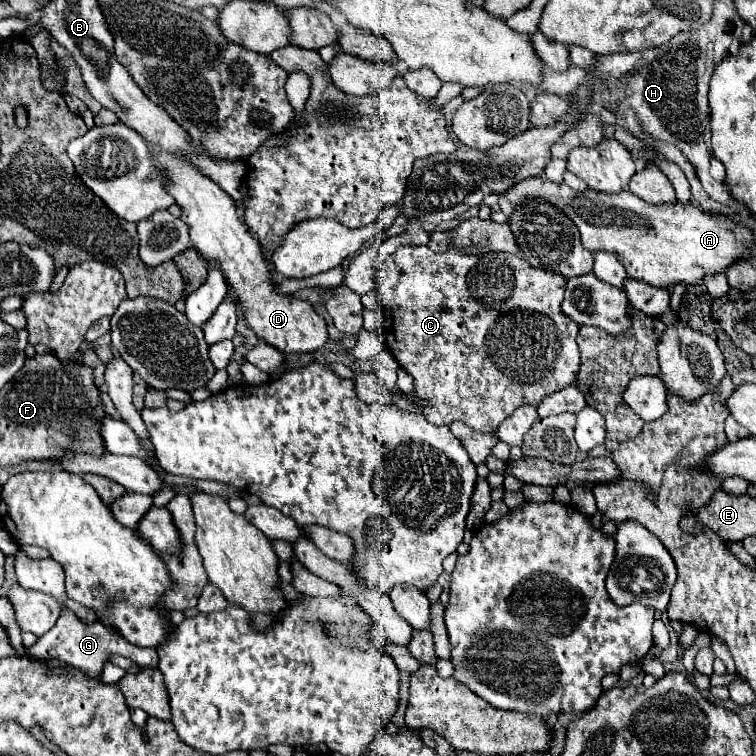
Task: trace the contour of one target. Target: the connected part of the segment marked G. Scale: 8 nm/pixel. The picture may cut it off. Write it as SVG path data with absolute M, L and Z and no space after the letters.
M64 609L56 627L52 627L46 635L42 635L38 639L36 645L28 647L28 653L32 657L38 657L38 659L60 659L72 667L78 667L80 671L84 671L88 677L98 677L106 659L116 653L126 658L131 659L134 663L139 665L145 665L146 667L158 666L158 655L156 655L156 649L144 649L144 647L138 647L129 643L118 631L114 631L114 627L108 627L108 625L102 625L102 623L92 623L92 625L86 625L82 623L70 609Z

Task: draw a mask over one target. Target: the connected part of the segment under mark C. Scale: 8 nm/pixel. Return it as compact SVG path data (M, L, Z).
M420 245L420 247L402 247L392 257L378 263L378 279L380 279L380 333L382 333L382 339L392 351L392 355L398 359L400 367L414 377L414 387L416 387L414 397L430 401L426 419L432 425L444 427L452 421L464 421L468 427L476 431L494 435L498 425L506 417L510 417L514 409L518 409L520 405L524 403L538 405L546 395L576 381L578 367L580 367L580 351L578 351L576 337L578 337L580 327L562 311L562 301L564 301L564 291L566 291L566 281L568 281L564 275L558 275L554 271L534 269L526 259L518 255L494 255L494 253L466 255L454 249L446 253L434 253L426 245Z

